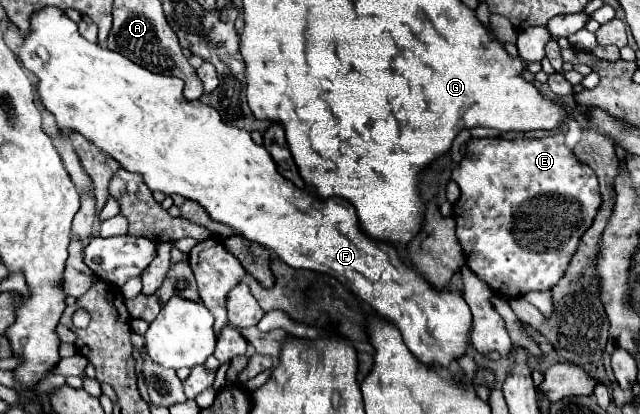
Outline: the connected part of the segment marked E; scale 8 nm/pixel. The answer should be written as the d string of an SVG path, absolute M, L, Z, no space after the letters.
M561 134L533 140L471 140L467 156L453 170L453 180L461 188L461 198L453 206L453 218L467 266L505 298L517 298L531 290L549 290L565 272L581 234L591 226L601 204L597 176L589 166L577 162Z

